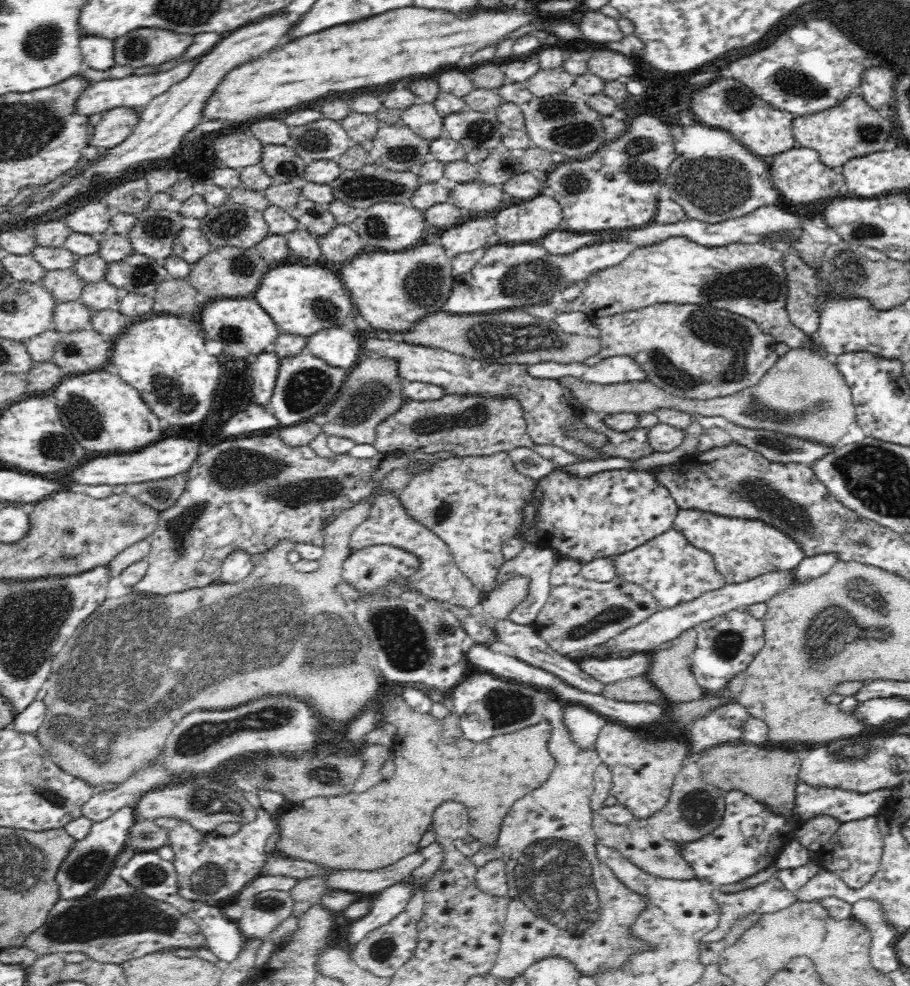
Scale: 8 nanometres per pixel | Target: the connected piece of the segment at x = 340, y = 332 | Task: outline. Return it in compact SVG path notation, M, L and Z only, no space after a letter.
M339 326L323 328L305 337L305 350L330 366L351 370L358 364L361 338L360 334L347 332Z

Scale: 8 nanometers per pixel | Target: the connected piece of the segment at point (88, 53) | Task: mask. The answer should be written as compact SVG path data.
M81 34L79 48L86 64L92 69L105 71L115 67L114 42L102 36L91 36L90 34Z

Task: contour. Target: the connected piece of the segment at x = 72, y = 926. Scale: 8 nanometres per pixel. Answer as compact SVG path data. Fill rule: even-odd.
M114 866L98 890L54 904L46 924L30 934L22 947L36 952L38 956L81 952L96 962L121 965L163 949L198 949L205 944L206 938L200 927L188 915L174 905L146 896L128 884L121 877L120 869Z

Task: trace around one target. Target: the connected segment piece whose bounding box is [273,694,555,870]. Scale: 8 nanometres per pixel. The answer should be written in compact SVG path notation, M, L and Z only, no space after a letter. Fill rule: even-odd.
M390 694L380 708L387 723L397 729L396 741L392 745L392 759L396 774L390 780L384 780L362 794L346 794L346 796L316 796L299 804L287 805L281 820L279 841L273 852L292 859L304 860L325 866L327 870L374 870L398 862L401 858L417 851L417 845L422 835L433 824L434 810L446 802L456 800L462 802L472 814L472 828L469 837L482 845L495 845L501 822L510 812L510 808L528 792L540 788L550 778L555 767L555 758L550 754L548 743L552 732L547 720L540 720L535 726L523 730L494 736L488 744L474 744L464 740L459 716L449 712L446 718L438 720L431 713L418 713L401 695Z

